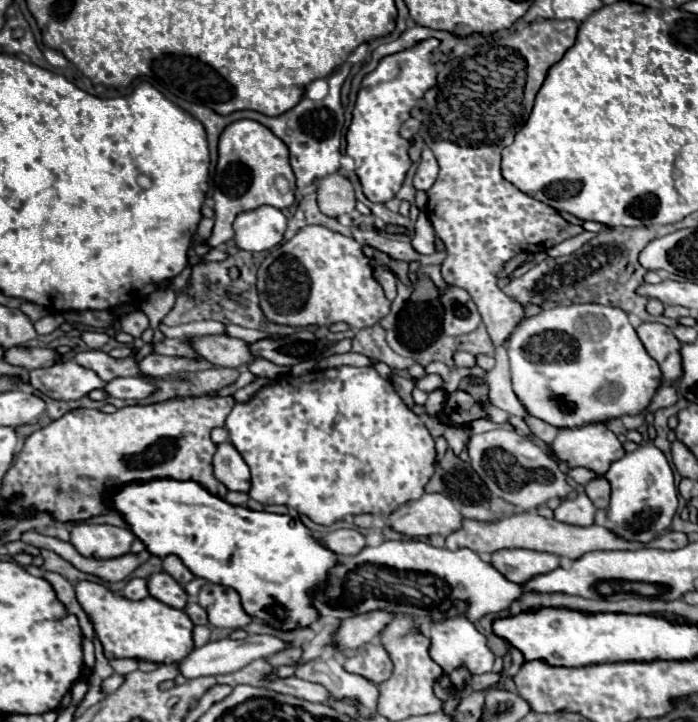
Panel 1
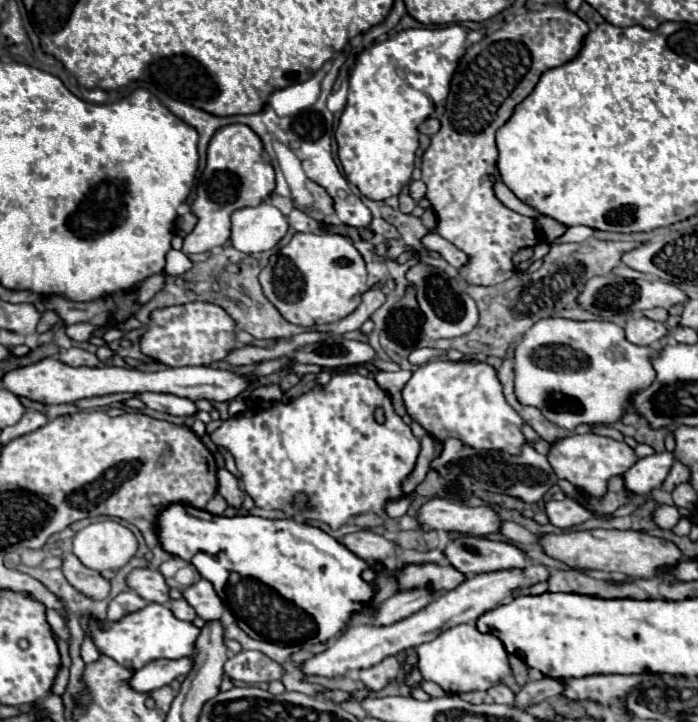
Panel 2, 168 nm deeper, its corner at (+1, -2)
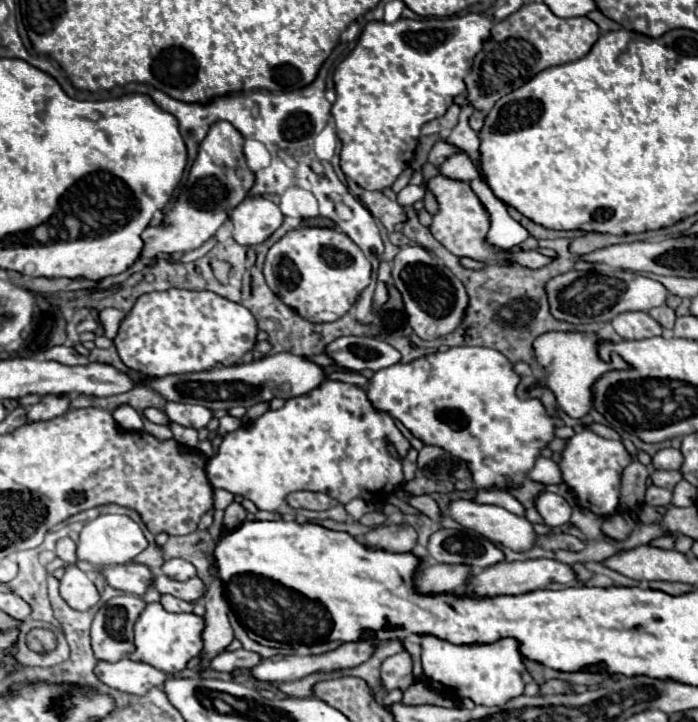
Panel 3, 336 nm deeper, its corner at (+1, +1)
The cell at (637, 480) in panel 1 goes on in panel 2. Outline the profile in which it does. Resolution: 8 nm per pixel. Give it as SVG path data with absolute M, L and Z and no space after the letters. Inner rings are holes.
M668 451L638 459L630 471L622 475L628 495L650 495L652 489L658 489L664 483L672 463L674 455Z

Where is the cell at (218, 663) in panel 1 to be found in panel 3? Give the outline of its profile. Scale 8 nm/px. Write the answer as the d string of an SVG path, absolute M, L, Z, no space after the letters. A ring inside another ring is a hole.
M122 658L116 664L100 660L94 666L94 674L106 686L122 690L122 692L136 694L136 696L146 694L152 686L160 686L168 678L168 674L152 668L150 664L134 662L130 658Z

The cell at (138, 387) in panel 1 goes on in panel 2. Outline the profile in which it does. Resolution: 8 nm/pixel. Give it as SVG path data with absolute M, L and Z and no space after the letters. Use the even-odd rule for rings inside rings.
M152 391L138 393L140 401L156 411L166 411L172 415L192 415L196 411L196 405L190 399L182 399L178 395L158 395Z

